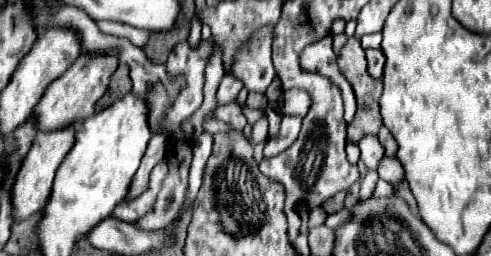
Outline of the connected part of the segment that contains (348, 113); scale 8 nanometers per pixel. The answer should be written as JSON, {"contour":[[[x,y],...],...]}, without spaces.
{"contour":[[[327,34],[323,40],[307,46],[301,54],[301,66],[305,70],[317,70],[325,76],[329,76],[343,92],[343,100],[345,100],[345,122],[351,122],[357,110],[357,100],[355,100],[355,92],[351,88],[351,84],[347,82],[347,78],[343,78],[343,72],[337,66],[337,56],[333,52],[333,38],[331,34]]]}

